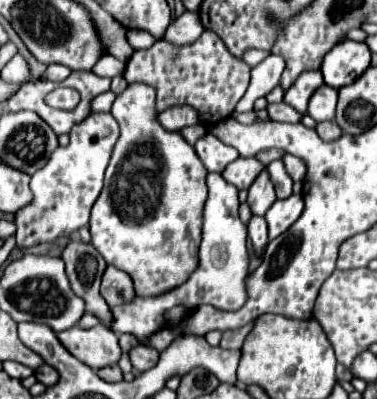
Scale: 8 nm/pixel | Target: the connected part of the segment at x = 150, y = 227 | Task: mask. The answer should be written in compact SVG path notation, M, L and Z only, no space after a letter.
M142 83L126 87L126 91L116 97L110 113L120 125L120 139L106 169L104 189L90 215L92 245L108 265L118 267L132 277L136 295L146 297L162 295L162 291L172 291L174 287L186 283L186 279L194 273L194 267L198 267L198 243L202 239L202 207L206 203L208 175L194 147L186 143L178 131L166 131L156 123L154 97L156 91Z

